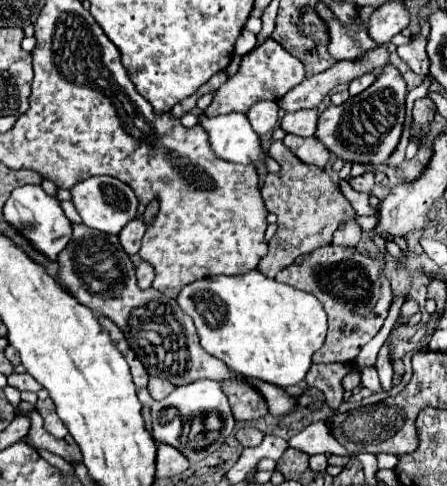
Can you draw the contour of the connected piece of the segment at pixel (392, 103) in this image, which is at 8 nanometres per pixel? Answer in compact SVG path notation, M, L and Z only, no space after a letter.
M388 64L380 72L378 80L362 94L348 98L340 106L328 106L322 116L318 118L316 138L332 150L338 158L346 162L384 162L396 148L402 124L404 124L404 96L406 96L406 82L396 70L396 66Z

